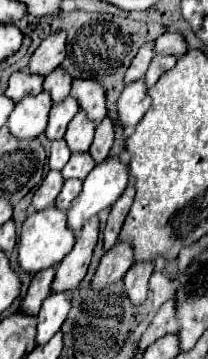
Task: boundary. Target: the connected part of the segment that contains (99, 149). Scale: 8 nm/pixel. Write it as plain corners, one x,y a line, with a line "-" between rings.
106,118
96,128
96,136
94,136
94,142
90,146
90,156
94,158
96,164
104,162
108,158
112,142
114,142
114,128
112,128
112,122

